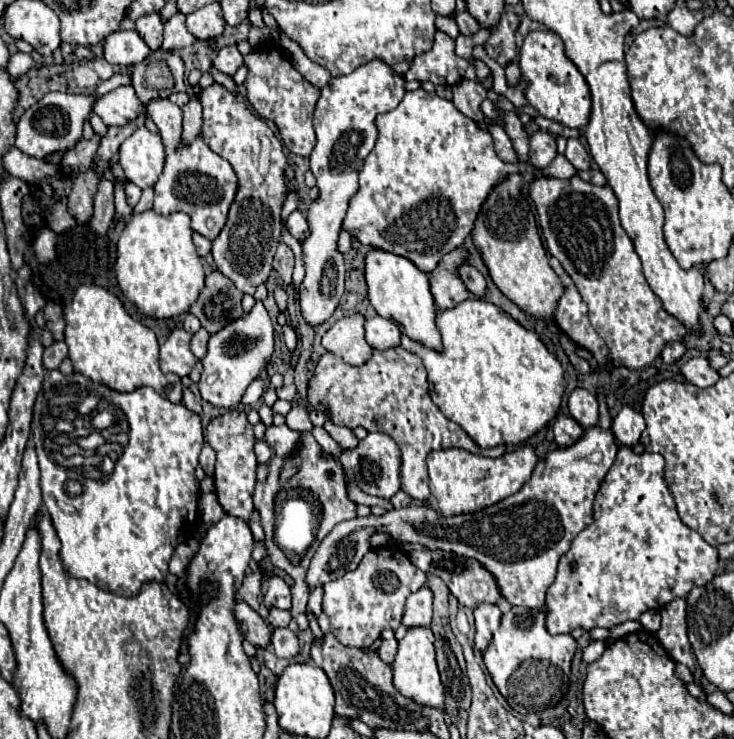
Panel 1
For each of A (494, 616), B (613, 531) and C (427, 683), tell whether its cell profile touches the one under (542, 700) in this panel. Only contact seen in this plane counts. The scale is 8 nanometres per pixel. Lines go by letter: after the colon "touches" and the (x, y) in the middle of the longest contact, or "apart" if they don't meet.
A: touches (493, 633)
B: touches (548, 630)
C: apart

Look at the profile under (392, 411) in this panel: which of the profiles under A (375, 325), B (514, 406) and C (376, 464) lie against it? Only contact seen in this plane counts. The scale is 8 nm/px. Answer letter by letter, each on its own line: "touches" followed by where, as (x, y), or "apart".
A: touches (386, 349)
B: touches (440, 409)
C: touches (398, 449)

